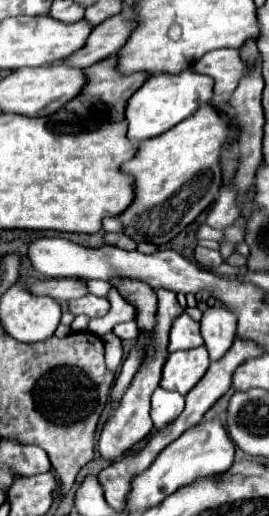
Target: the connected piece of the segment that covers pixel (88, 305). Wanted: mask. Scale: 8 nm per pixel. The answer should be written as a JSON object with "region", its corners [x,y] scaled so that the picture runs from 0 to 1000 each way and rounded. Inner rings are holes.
{"region":[[[312,572],[297,579],[260,579],[253,599],[268,610],[327,610],[327,614],[379,614],[409,603],[409,583],[357,572]]]}

